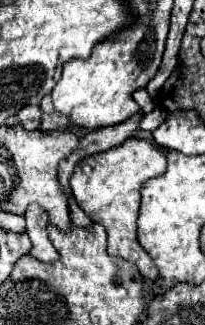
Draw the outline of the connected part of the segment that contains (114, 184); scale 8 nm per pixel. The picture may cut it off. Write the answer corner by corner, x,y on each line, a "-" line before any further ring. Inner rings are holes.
127,138
123,144
107,152
83,158
71,176
73,198
93,222
103,224
107,230
107,254
135,264
139,272
149,280
157,280
159,272
155,270
155,264
149,258
149,254
137,242
137,210
141,202
139,190
145,180
163,174
165,168
165,154
161,154
157,146
153,146
147,140

